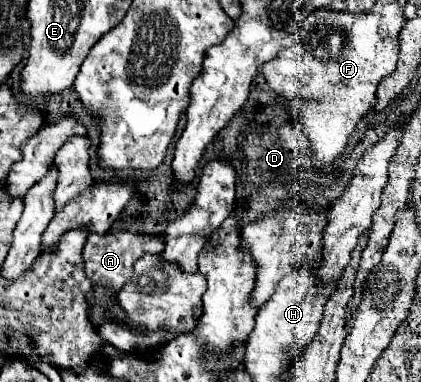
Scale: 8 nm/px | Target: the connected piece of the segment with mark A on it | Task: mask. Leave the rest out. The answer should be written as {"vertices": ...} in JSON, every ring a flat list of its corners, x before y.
{"vertices":[[110,230,102,236,90,236,86,240,86,246,84,246,84,252,82,252,82,258,86,262,86,274,90,276,92,280,92,288,96,292,96,296,100,298,100,304,96,308,90,310,90,320,100,326,102,322,106,322,104,314,108,310,108,304,106,304,106,288,114,288,116,292,130,280,132,276,132,266,138,258,142,258,142,254,156,254,156,252,162,252,162,240,154,234,142,234,142,232,132,232,132,230]]}

